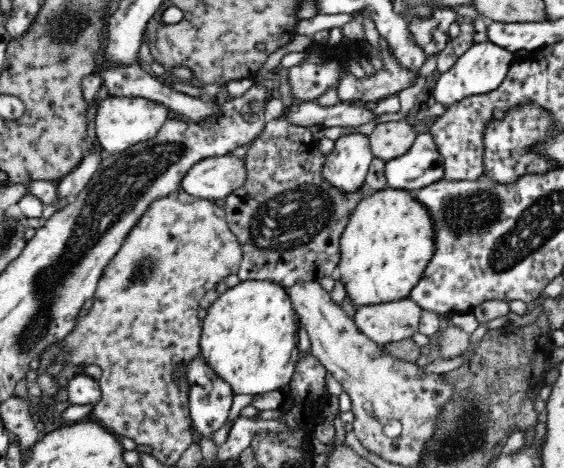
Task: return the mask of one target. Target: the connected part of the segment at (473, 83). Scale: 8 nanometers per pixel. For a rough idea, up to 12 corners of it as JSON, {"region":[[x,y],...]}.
{"region":[[474,43],[439,75],[445,107],[497,89],[514,54]]}

